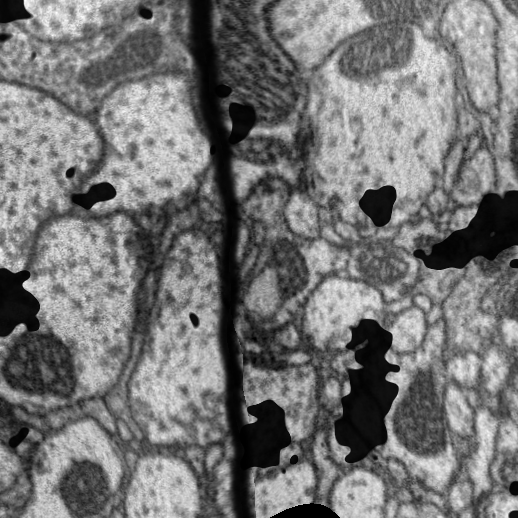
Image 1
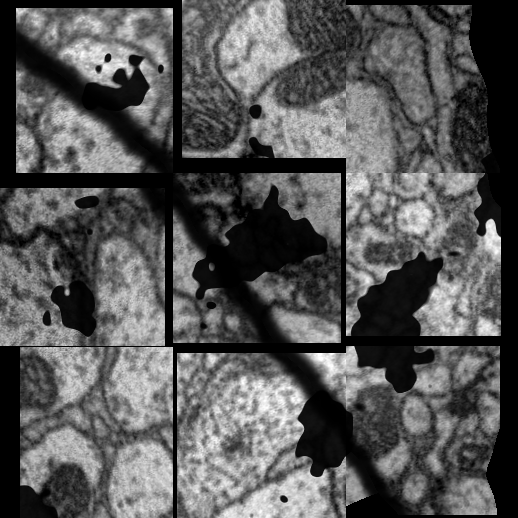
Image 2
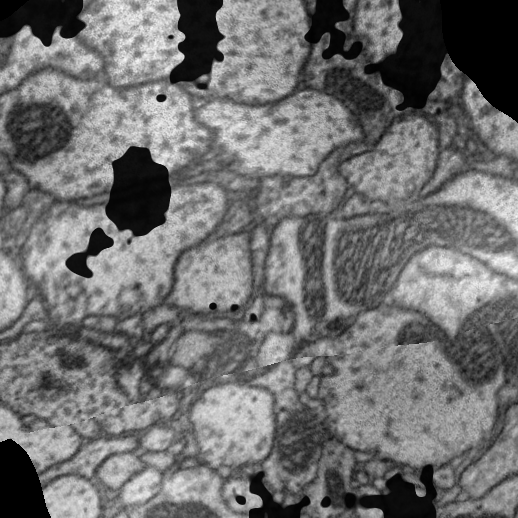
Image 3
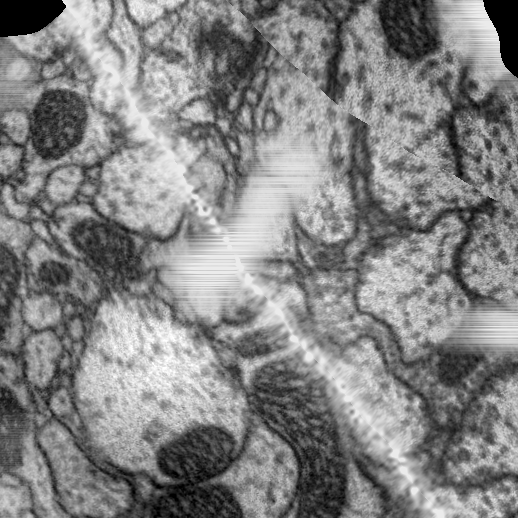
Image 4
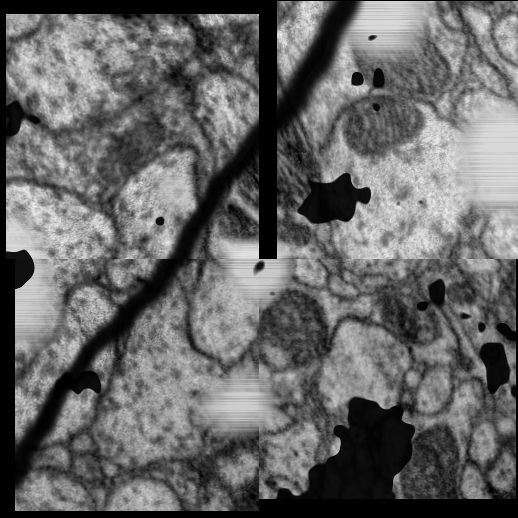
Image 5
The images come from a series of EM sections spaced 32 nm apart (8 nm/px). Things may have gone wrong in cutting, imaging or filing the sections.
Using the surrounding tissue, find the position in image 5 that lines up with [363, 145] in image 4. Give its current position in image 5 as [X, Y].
[116, 353]

